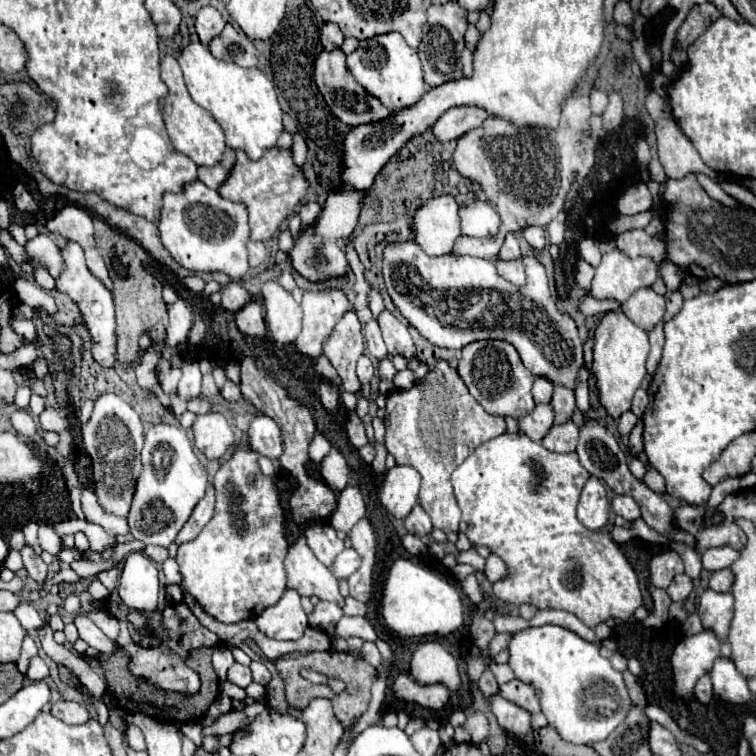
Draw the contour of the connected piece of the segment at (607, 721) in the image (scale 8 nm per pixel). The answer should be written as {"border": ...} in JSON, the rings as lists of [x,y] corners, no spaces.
{"border":[[[544,625],[518,631],[514,633],[508,649],[508,665],[512,667],[514,675],[522,681],[534,683],[542,713],[564,741],[584,745],[602,741],[624,721],[626,713],[634,705],[622,673],[600,655],[598,645],[564,627]]]}

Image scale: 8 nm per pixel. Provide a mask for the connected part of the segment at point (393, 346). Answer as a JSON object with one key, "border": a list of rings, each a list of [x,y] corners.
{"border":[[[384,309],[378,315],[378,325],[382,329],[382,337],[392,355],[404,355],[406,359],[412,359],[416,355],[416,347],[408,333],[408,327],[400,319],[396,319],[390,311]]]}

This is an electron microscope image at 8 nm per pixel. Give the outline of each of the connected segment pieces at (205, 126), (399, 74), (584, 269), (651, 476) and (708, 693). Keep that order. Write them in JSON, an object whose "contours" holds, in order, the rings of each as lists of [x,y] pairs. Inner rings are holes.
{"contours":[[[[166,55],[162,59],[162,81],[170,89],[168,97],[164,97],[164,101],[162,101],[162,113],[164,113],[164,121],[166,121],[166,129],[168,129],[172,145],[176,147],[176,151],[188,155],[196,165],[206,165],[206,167],[218,165],[222,161],[222,155],[226,149],[224,131],[206,109],[202,109],[200,105],[196,105],[192,101],[192,97],[184,85],[180,65],[172,55]]],[[[396,31],[376,35],[372,39],[362,41],[360,47],[352,55],[348,55],[346,63],[348,63],[354,79],[364,89],[368,89],[368,93],[378,97],[384,105],[388,105],[388,109],[400,111],[400,109],[412,107],[414,103],[420,101],[420,97],[428,89],[428,85],[422,79],[422,63],[418,59],[416,49],[412,49],[404,41],[404,37]]],[[[578,261],[578,271],[576,271],[576,283],[582,287],[582,289],[590,289],[590,283],[592,283],[592,277],[594,277],[594,267],[586,261]]],[[[650,469],[648,473],[646,473],[646,477],[644,477],[644,483],[652,489],[652,491],[656,491],[656,493],[664,493],[664,479],[660,477],[660,473],[656,473],[656,469]]],[[[708,675],[700,677],[698,683],[696,683],[696,689],[694,689],[694,695],[698,701],[702,703],[710,703],[714,699],[714,693],[712,693],[712,681]]]]}

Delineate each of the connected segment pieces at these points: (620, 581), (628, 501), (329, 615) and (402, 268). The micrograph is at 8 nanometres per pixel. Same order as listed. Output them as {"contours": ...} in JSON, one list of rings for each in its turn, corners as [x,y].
{"contours":[[[[504,433],[504,435],[496,437],[496,439],[490,439],[490,441],[482,443],[480,447],[476,447],[474,453],[470,453],[470,457],[462,465],[456,467],[452,485],[454,485],[454,495],[458,499],[458,505],[462,509],[460,531],[466,533],[466,537],[470,539],[472,545],[486,545],[486,547],[490,547],[492,553],[496,553],[498,557],[502,557],[502,561],[508,565],[508,577],[500,579],[492,587],[494,589],[494,595],[500,601],[512,603],[512,605],[528,603],[528,605],[534,605],[536,609],[560,609],[560,611],[574,613],[584,625],[588,625],[590,629],[594,629],[598,623],[604,623],[606,619],[628,619],[628,617],[632,617],[634,611],[642,605],[642,593],[638,589],[638,579],[636,579],[634,569],[630,567],[630,563],[624,557],[624,553],[616,547],[616,543],[612,541],[612,537],[608,533],[604,533],[604,531],[590,531],[590,529],[586,529],[576,519],[576,505],[578,505],[582,487],[588,481],[588,477],[590,477],[590,473],[580,465],[576,451],[572,451],[572,453],[554,453],[554,451],[544,449],[540,443],[534,443],[532,439],[524,437],[522,433],[514,433],[514,435],[512,433]]],[[[616,495],[612,499],[612,509],[616,511],[616,515],[620,515],[628,521],[636,521],[640,517],[640,507],[636,505],[636,501],[630,495]]],[[[318,601],[314,605],[314,611],[308,615],[308,623],[316,629],[326,631],[330,625],[336,625],[338,619],[342,617],[342,609],[336,603],[328,601]]],[[[392,243],[384,249],[384,283],[394,305],[408,319],[410,325],[418,329],[432,345],[462,349],[464,345],[480,339],[504,339],[516,347],[524,365],[534,373],[534,377],[544,377],[554,385],[562,385],[568,389],[576,389],[578,371],[584,367],[582,359],[582,341],[578,337],[578,329],[574,319],[556,307],[556,299],[550,293],[548,275],[544,265],[536,255],[522,255],[522,263],[526,267],[526,285],[518,287],[504,277],[498,275],[496,263],[488,259],[478,259],[470,255],[442,255],[430,257],[420,245]]]]}

